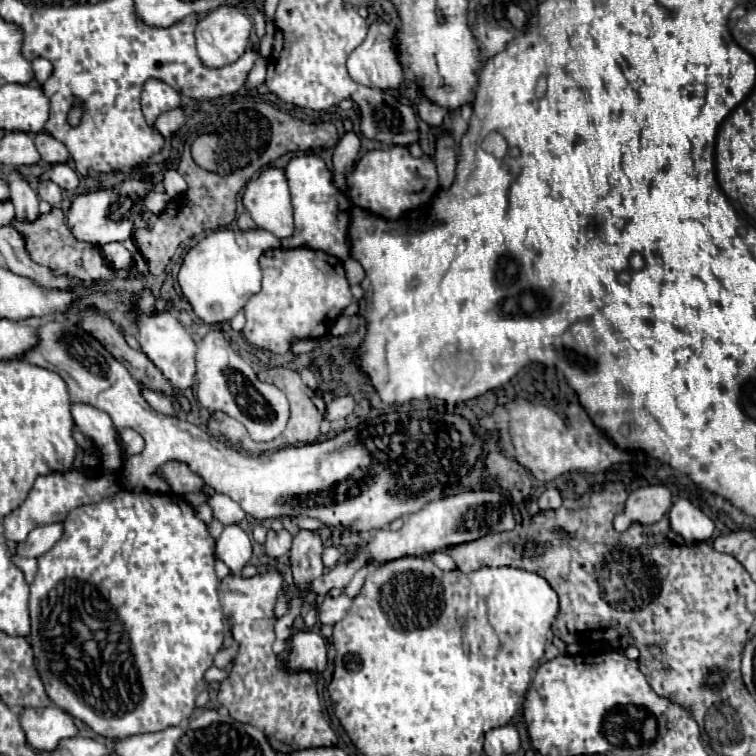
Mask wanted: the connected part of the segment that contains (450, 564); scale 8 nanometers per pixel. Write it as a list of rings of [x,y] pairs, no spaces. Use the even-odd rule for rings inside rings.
[[[436,553],[436,555],[432,555],[432,561],[434,561],[442,571],[454,571],[454,569],[456,569],[454,559],[452,559],[450,555],[446,555],[446,553]]]

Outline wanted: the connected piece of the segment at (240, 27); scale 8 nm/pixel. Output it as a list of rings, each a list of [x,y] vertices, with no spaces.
[[[220,7],[212,13],[208,13],[204,19],[198,21],[196,25],[196,47],[198,55],[208,67],[224,67],[234,63],[242,53],[244,53],[244,39],[250,37],[250,17],[244,15],[236,7]]]

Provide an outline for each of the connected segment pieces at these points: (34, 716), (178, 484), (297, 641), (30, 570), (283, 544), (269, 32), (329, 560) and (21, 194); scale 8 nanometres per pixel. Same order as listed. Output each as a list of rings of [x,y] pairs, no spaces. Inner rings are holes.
[[[48,705],[44,709],[24,709],[20,713],[20,723],[26,731],[28,745],[48,753],[56,751],[62,739],[70,739],[80,733],[72,715],[54,705]]]
[[[164,465],[164,477],[168,477],[168,483],[176,495],[198,493],[204,485],[186,465]]]
[[[314,631],[294,635],[290,647],[290,667],[306,671],[324,671],[326,667],[326,641]]]
[[[14,555],[12,559],[14,559],[14,563],[24,571],[26,581],[30,583],[30,581],[34,579],[34,575],[36,575],[36,559],[24,559],[24,557],[18,557],[18,555]]]
[[[282,529],[282,531],[268,531],[268,537],[266,537],[266,545],[264,545],[264,551],[268,557],[282,557],[290,551],[290,545],[292,545],[292,533]]]
[[[266,19],[266,37],[264,39],[260,39],[260,55],[264,57],[264,59],[268,59],[270,57],[270,53],[272,53],[272,43],[274,43],[274,33],[276,33],[276,29],[274,29],[274,25]]]
[[[334,546],[325,547],[322,553],[322,561],[325,567],[332,568],[339,560],[341,553],[338,548]]]
[[[16,171],[12,175],[8,175],[8,185],[12,189],[10,201],[16,205],[16,211],[18,211],[16,219],[18,221],[36,221],[40,217],[36,191],[32,191],[32,187]]]

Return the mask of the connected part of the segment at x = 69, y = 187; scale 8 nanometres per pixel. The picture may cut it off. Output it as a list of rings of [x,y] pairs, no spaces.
[[[52,165],[42,175],[38,175],[38,181],[54,181],[66,191],[74,191],[78,187],[78,175],[70,165]]]

